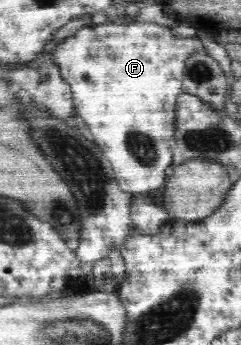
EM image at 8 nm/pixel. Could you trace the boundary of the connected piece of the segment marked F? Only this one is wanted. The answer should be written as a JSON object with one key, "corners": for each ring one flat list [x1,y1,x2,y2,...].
{"corners":[[137,22,128,24,94,24,85,25,79,31,76,31,70,37,67,37,60,44,56,44,55,49,52,51,52,61,59,66,61,77,71,85,73,91,73,103,77,107,77,113,79,117,89,125,89,133,91,133,91,139,101,148,103,155,110,161,115,177,117,178,117,184,122,191,128,192,129,194,149,193,153,190,158,190,162,186,165,186,167,180,167,169,173,164,172,157,175,154,174,150,174,133,176,128,176,105,178,97,184,92,183,91,183,77,186,61,191,55,194,55,197,51,203,50,199,38,194,37,179,37,173,35,171,28,159,25,153,22]]}

